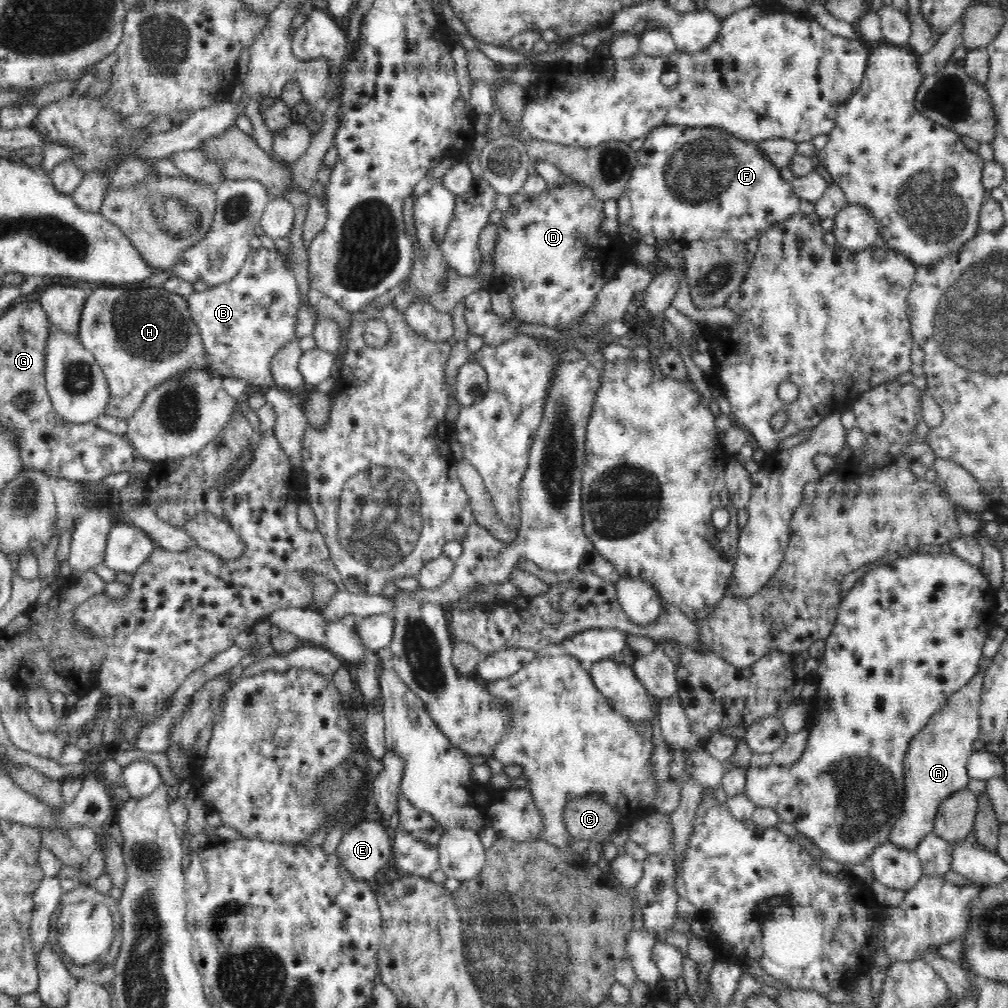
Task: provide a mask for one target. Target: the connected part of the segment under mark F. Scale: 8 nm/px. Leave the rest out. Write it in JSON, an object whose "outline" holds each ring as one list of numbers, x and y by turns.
{"outline":[[659,126,657,129,648,132,648,136,637,146,638,166,632,171,627,188,621,196,618,196,618,221,624,231,621,234,621,240,628,246,642,241,643,235,652,236,654,239,664,239,675,245,687,243,690,241,708,241,719,237,730,237,731,240,738,240,744,244,747,240,754,238,756,235,762,236,766,230,774,228,774,225,781,223,794,214,800,213,800,199,796,197,792,186,785,182,780,172,757,148,756,144,744,142,736,138,733,134,728,134,721,128,692,128,691,126]]}

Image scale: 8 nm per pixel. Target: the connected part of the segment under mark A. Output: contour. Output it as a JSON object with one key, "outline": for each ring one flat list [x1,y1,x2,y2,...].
{"outline":[[982,660,977,674,968,685,953,693,944,709,933,715,928,725,912,738,904,756,905,798,902,814,890,831,887,842,916,851,920,840,934,830,934,820,940,803,950,795,968,789,971,780,966,764,974,752,972,744,979,735,979,702,988,660]]}

